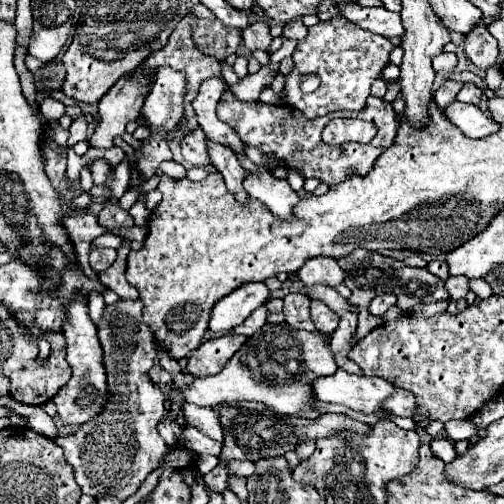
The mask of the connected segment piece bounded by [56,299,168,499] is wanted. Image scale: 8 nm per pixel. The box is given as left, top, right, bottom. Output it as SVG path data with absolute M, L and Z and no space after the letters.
M122 299L114 307L106 307L98 327L98 337L104 349L108 391L112 397L98 417L84 423L82 429L68 437L58 437L56 443L64 449L66 461L74 467L76 483L82 493L92 497L128 499L162 463L168 451L156 429L166 411L166 395L146 375L154 365L158 351L154 347L152 331L142 321L142 301Z

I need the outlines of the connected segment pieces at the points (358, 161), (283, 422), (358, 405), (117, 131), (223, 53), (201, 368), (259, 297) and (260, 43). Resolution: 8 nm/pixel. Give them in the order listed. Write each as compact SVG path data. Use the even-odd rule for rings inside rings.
M226 89L222 93L216 113L218 113L220 121L230 125L240 135L242 143L260 149L268 165L282 163L288 169L298 169L304 175L304 179L314 177L326 185L336 185L340 181L350 179L352 175L364 177L372 169L374 161L382 155L382 151L394 143L394 137L396 137L396 131L400 125L400 117L396 115L392 103L372 97L372 95L368 97L366 107L362 111L356 111L356 113L336 111L336 113L330 113L316 121L310 121L294 107L270 105L270 103L262 103L262 101L242 101L230 89ZM334 117L354 117L354 119L370 121L378 129L378 133L374 135L374 139L368 145L364 145L364 143L342 143L336 147L326 145L320 139L320 133L322 133L324 125Z
M222 407L220 409L220 421L224 427L224 445L222 445L222 453L220 453L220 461L232 461L236 459L236 451L244 457L244 459L266 459L266 457L280 457L286 451L294 451L296 445L304 443L304 441L316 441L320 437L332 437L332 433L338 431L354 431L354 433L370 433L370 425L354 421L352 417L344 415L344 413L326 413L320 419L302 419L302 417L286 417L286 415L278 415L270 409L262 409L262 411L250 411L250 409L236 409L236 407Z
M338 369L330 377L318 377L312 383L312 389L320 401L338 403L364 415L380 411L382 401L386 401L390 393L394 393L394 385L386 379L350 375L342 369Z
M132 73L118 79L116 85L110 89L110 93L106 93L106 97L102 97L102 101L98 101L98 111L96 111L96 129L90 137L90 147L94 149L110 149L114 147L114 139L122 137L122 133L126 131L126 125L130 123L130 119L134 121L140 115L140 109L144 105L148 93L148 79L138 75L134 77Z
M196 3L192 7L192 13L200 19L198 27L194 29L194 41L198 49L206 55L216 57L218 61L224 61L228 55L236 53L238 41L240 41L240 31L224 27L206 5Z
M222 335L218 339L210 339L202 343L196 351L189 354L187 366L183 373L196 375L197 378L216 375L222 371L226 361L244 345L246 337L238 335Z
M246 283L234 289L230 295L222 297L210 317L210 331L214 333L226 333L240 325L254 309L264 305L270 297L270 291L264 283Z
M258 21L254 25L250 25L246 29L246 33L242 33L242 41L244 41L244 47L248 51L256 51L256 49L262 49L262 51L268 51L270 43L272 43L272 37L268 33L268 23L264 21Z

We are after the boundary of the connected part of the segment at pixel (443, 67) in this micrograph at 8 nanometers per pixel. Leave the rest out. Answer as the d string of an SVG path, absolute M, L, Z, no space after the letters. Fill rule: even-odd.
M442 53L434 57L432 65L434 65L434 71L452 71L458 65L458 57L456 53Z

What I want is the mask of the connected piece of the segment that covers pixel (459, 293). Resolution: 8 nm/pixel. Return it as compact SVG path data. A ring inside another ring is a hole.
M450 275L444 283L446 283L446 291L450 293L450 297L454 301L458 301L460 297L466 297L466 293L468 293L468 279L466 277Z

